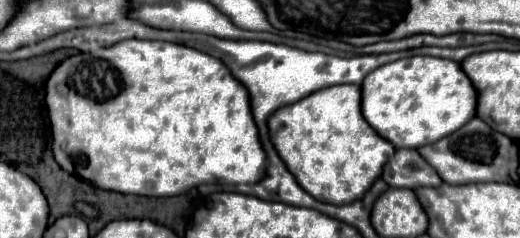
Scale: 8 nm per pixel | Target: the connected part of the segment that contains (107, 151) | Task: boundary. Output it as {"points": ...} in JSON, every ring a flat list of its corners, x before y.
{"points":[[128,39,120,41,120,45,112,45,106,49,96,49,92,53,80,53,66,61,62,61,54,73,46,81,46,107,52,123,52,153,54,159,62,169,68,173,90,181,92,185,108,191,120,191,120,193,132,193,132,195,146,195,146,197,174,197,182,195,202,183,256,183,260,181,260,173,264,173,264,147,260,143,258,127,252,117,252,105,248,97,248,89,232,77,230,69,216,57,210,57,204,51,184,47,178,43,162,43,162,41,140,41,140,39]]}

